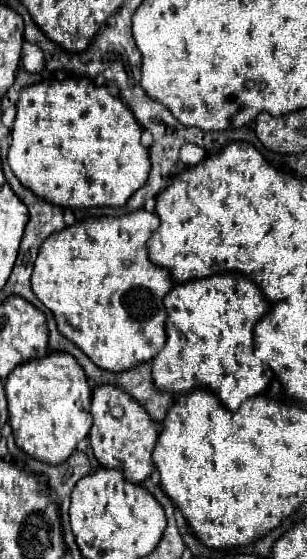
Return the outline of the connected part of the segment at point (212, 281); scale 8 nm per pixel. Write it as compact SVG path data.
M222 272L176 284L166 294L164 306L168 312L166 344L152 358L152 378L158 382L160 390L184 394L194 388L208 388L220 398L220 402L224 402L224 406L228 406L228 410L236 410L244 400L268 389L272 380L277 378L268 364L254 358L254 326L266 314L268 300L256 282L244 274Z

